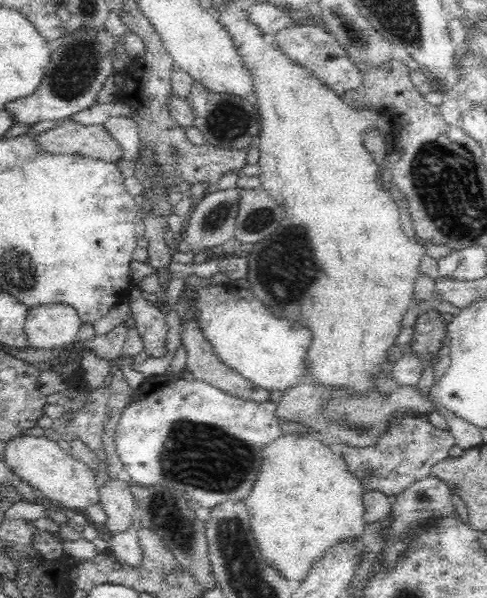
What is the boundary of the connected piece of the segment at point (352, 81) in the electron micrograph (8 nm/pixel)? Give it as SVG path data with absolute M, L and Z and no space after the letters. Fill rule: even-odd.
M300 25L300 27L286 27L277 31L275 41L282 46L284 52L288 52L299 65L308 69L313 77L321 79L326 86L333 89L339 96L344 97L348 91L360 86L362 78L356 70L355 63L351 61L348 50L338 44L338 38L326 31L322 26Z

